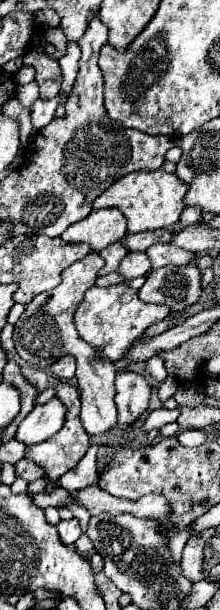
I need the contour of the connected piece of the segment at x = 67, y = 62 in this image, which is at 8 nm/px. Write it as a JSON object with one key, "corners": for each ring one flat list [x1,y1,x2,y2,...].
{"corners":[[67,42,67,52,59,60,61,70,63,70,63,84,61,84,61,92,59,94,67,94,73,88,75,72,79,70,79,54,81,54,79,46,75,42]]}

